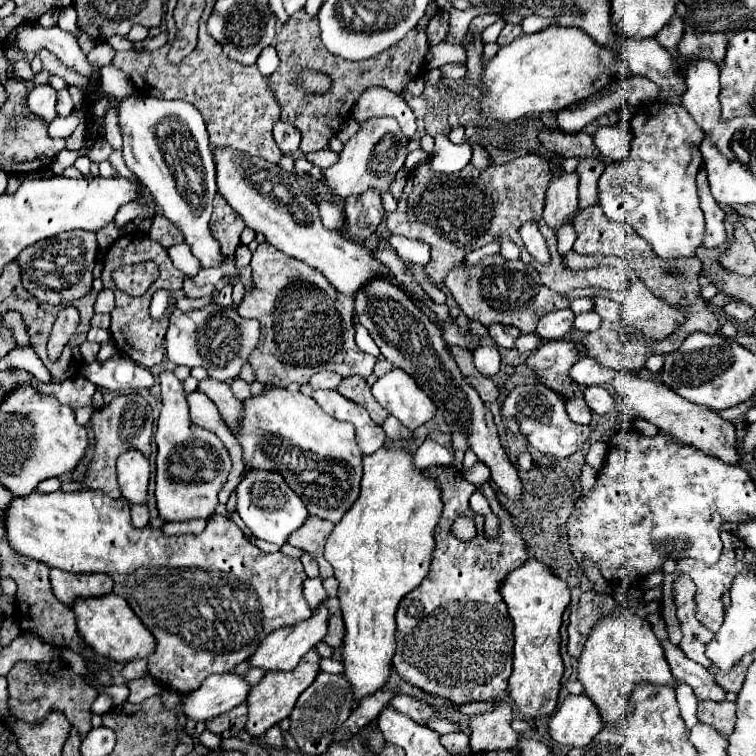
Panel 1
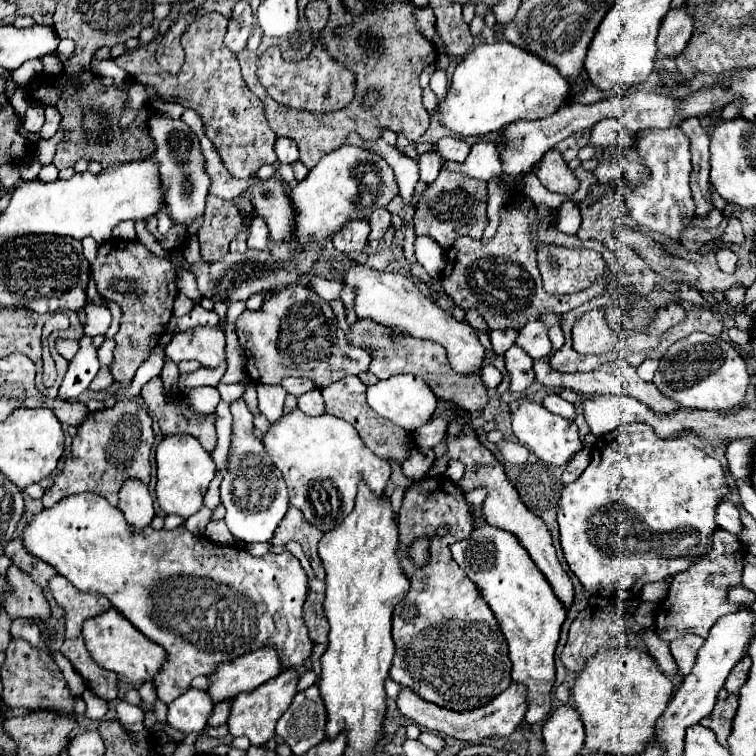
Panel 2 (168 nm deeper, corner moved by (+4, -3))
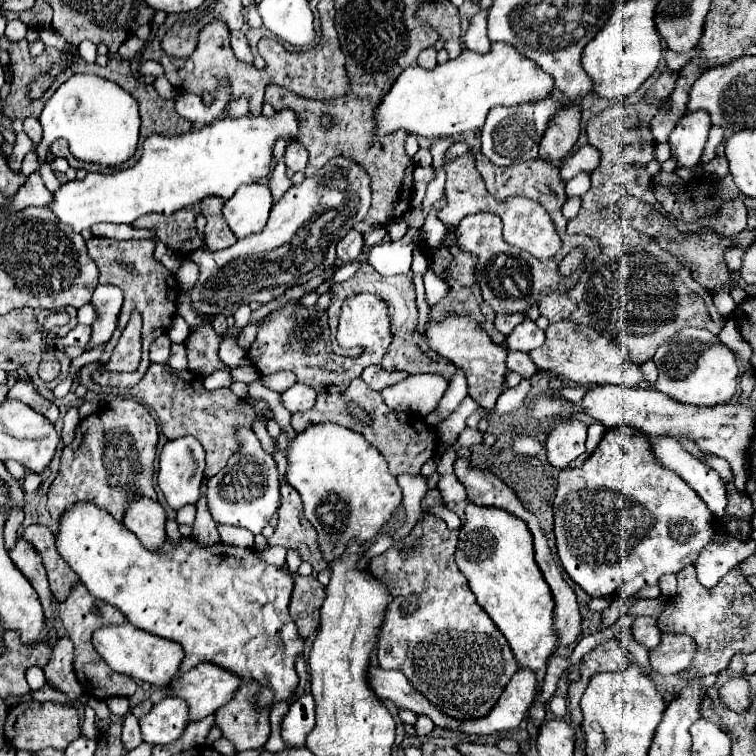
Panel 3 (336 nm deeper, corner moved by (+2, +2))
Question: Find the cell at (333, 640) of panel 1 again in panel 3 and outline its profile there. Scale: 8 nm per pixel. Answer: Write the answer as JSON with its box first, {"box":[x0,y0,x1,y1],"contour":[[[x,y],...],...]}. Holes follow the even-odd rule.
{"box":[290,575,324,639],"contour":[[[294,575],[294,589],[290,597],[290,617],[298,627],[298,635],[308,639],[320,625],[320,607],[324,601],[324,587],[316,577]]]}

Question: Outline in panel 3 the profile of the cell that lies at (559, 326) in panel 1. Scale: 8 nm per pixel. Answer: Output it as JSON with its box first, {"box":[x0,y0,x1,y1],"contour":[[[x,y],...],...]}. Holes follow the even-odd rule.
{"box":[506,319,544,353],"contour":[[[524,319],[506,339],[506,347],[522,353],[530,353],[544,341],[544,331],[538,329],[538,325],[532,319]]]}

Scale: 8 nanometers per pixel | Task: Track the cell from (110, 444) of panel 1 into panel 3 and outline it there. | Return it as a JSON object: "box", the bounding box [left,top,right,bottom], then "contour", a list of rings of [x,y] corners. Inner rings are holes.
{"box":[48,397,158,521],"contour":[[[116,397],[76,427],[74,441],[64,447],[60,473],[48,491],[48,513],[54,521],[74,503],[94,503],[108,511],[116,521],[122,521],[128,503],[138,497],[156,499],[152,485],[154,457],[158,443],[158,427],[148,409],[134,399]]]}

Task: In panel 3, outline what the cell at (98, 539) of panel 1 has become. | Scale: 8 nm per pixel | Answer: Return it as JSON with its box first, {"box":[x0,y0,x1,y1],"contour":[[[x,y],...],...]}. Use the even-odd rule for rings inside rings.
{"box":[56,505,304,707],"contour":[[[72,505],[64,513],[60,531],[56,533],[56,547],[96,599],[120,609],[134,627],[180,643],[186,651],[186,659],[180,667],[182,673],[198,663],[214,663],[246,683],[256,681],[260,685],[256,705],[260,707],[272,707],[278,701],[294,701],[298,687],[294,659],[304,651],[304,641],[298,637],[294,621],[290,621],[288,601],[294,579],[286,569],[260,561],[254,549],[230,547],[224,543],[204,547],[190,537],[182,539],[178,545],[168,539],[162,551],[150,553],[142,549],[134,533],[96,505]]]}

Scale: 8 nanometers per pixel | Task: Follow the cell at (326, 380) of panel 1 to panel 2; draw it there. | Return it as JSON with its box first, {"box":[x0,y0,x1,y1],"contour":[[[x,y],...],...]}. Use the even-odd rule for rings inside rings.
{"box":[282,378,316,396],"contour":[[[284,378],[282,386],[288,390],[288,394],[292,396],[300,396],[308,390],[314,390],[316,384],[310,380],[310,378]]]}

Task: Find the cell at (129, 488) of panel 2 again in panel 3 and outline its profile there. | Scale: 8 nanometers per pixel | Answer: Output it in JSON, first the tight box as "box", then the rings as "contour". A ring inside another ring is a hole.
{"box":[124,497,166,551],"contour":[[[140,497],[130,503],[124,517],[124,527],[132,531],[140,543],[150,549],[158,551],[166,541],[166,511],[158,501],[150,501],[148,497]]]}

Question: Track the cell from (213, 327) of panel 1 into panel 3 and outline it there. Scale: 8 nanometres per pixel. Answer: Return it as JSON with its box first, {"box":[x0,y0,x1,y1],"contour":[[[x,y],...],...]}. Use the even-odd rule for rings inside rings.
{"box":[168,343,188,371],"contour":[[[182,343],[172,345],[172,353],[168,357],[168,367],[174,371],[186,371],[188,369],[188,359],[186,359],[186,347]]]}

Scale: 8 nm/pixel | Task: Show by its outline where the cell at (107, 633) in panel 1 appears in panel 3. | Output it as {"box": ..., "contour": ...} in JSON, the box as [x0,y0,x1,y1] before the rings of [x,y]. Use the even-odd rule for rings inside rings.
{"box":[94,623,184,687],"contour":[[[124,623],[124,625],[112,625],[106,629],[98,629],[98,633],[94,633],[94,649],[98,651],[98,655],[108,663],[110,669],[124,673],[132,679],[140,679],[146,681],[154,687],[166,687],[170,683],[170,679],[174,679],[174,675],[180,669],[180,663],[184,659],[184,649],[182,645],[170,641],[170,639],[162,639],[158,635],[140,631],[138,627]]]}

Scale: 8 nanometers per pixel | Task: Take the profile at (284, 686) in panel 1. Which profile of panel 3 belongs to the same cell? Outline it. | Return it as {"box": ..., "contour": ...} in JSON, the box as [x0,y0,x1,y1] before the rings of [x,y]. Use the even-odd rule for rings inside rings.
{"box":[214,683,270,753],"contour":[[[248,683],[234,691],[234,697],[214,711],[222,737],[228,739],[238,753],[246,749],[262,749],[270,735],[270,709],[258,709],[254,695],[258,685]]]}

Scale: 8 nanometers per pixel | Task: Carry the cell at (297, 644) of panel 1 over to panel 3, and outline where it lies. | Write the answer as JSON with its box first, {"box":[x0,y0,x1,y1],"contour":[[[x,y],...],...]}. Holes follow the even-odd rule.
{"box":[168,663,240,723],"contour":[[[200,663],[174,679],[168,689],[174,697],[188,703],[188,723],[192,723],[212,715],[220,705],[230,701],[234,689],[240,685],[240,677],[234,677],[212,663]]]}

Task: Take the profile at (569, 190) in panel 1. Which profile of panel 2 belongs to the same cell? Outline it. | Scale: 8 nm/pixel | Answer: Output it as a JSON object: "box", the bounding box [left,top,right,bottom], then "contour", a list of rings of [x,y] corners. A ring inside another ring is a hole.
{"box":[536,150,580,196],"contour":[[[550,150],[548,154],[544,154],[544,158],[538,164],[536,176],[544,188],[556,194],[572,196],[580,188],[580,180],[574,176],[574,172],[568,168],[560,152],[556,150]]]}

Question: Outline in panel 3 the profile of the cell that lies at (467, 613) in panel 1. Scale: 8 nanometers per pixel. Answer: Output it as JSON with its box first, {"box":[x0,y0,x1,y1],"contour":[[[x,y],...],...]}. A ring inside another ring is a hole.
{"box":[370,513,520,721],"contour":[[[424,513],[424,519],[414,525],[408,537],[370,561],[370,573],[386,583],[392,591],[392,601],[386,607],[386,617],[378,631],[380,667],[402,671],[412,687],[422,693],[440,713],[458,721],[466,721],[488,715],[500,699],[504,685],[520,667],[512,655],[506,637],[498,631],[486,611],[480,609],[474,593],[468,587],[466,577],[456,567],[456,561],[452,557],[456,545],[458,531],[450,531],[442,519]],[[406,547],[412,547],[414,551],[410,555],[404,555],[402,549]]]}

